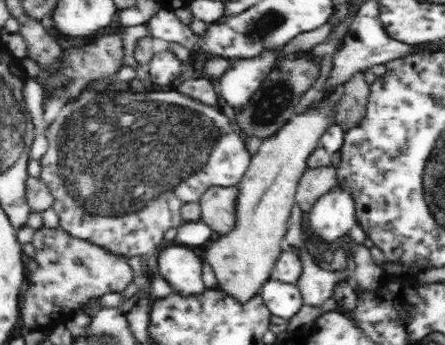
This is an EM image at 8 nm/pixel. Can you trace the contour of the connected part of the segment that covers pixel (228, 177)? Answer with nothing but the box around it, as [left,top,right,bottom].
[39,88,253,257]

